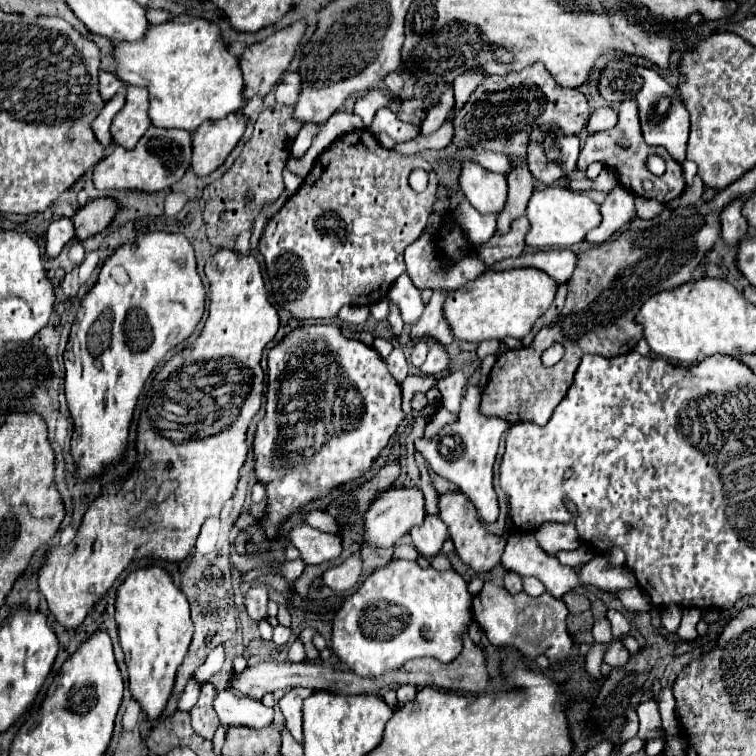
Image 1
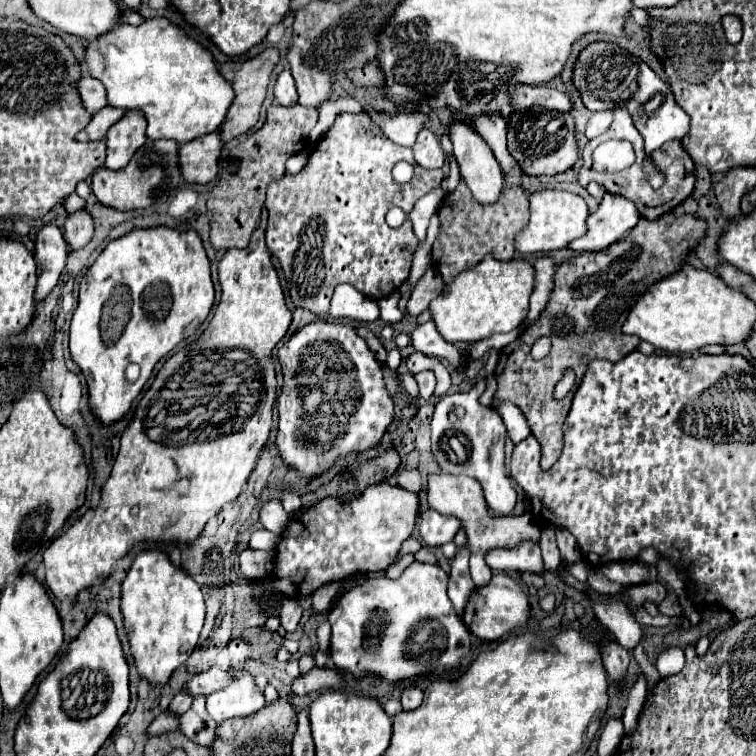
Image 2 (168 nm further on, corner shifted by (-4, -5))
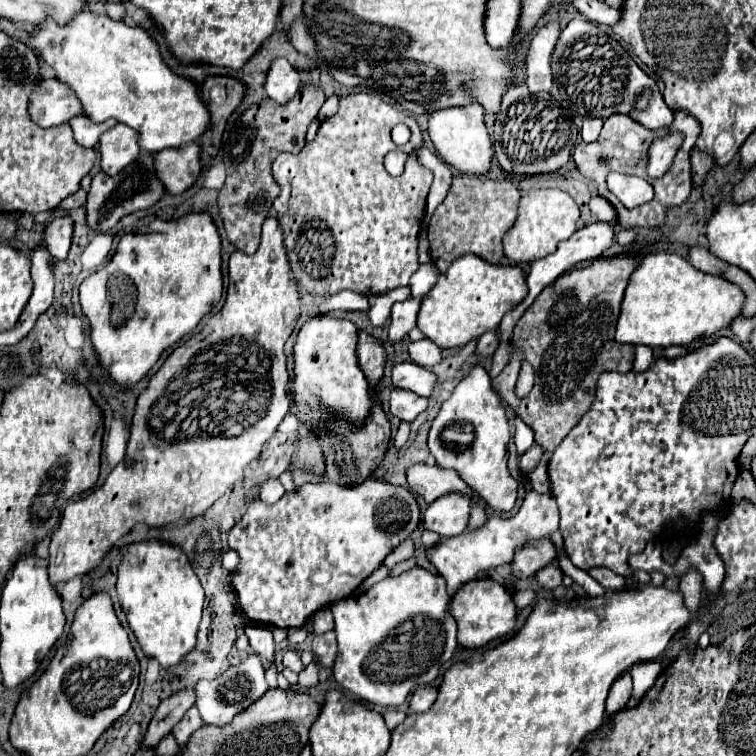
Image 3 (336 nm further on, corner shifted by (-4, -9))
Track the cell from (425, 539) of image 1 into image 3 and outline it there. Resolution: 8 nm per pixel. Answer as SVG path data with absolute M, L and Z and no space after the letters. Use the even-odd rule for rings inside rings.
M459 491L441 495L427 507L423 515L423 527L439 533L441 537L461 535L467 529L471 503L471 497Z

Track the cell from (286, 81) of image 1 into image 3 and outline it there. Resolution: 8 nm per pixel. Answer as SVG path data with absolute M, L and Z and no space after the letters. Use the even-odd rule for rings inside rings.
M279 57L267 69L263 87L271 99L275 99L277 103L287 103L295 97L295 91L299 91L299 73L287 59Z

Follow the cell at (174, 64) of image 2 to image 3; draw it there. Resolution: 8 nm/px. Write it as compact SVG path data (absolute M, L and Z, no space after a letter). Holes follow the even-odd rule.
M83 11L65 25L59 25L53 19L45 19L43 23L35 25L35 29L25 39L25 45L53 67L55 79L65 83L77 95L83 105L83 115L95 123L103 123L113 117L119 123L135 129L139 133L139 147L143 151L157 153L167 147L179 147L187 141L197 141L207 127L207 107L203 107L195 83L177 77L163 63L159 45L141 27L129 27L123 21L113 21L107 15Z

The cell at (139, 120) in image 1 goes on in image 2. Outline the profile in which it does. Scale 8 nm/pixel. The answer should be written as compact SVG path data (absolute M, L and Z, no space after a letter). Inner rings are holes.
M127 111L107 133L107 167L123 169L135 151L147 141L145 135L147 121L143 119L143 111Z

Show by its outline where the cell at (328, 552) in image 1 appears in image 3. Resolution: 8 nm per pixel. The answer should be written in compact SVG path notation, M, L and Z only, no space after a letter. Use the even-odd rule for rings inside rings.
M271 477L271 479L265 479L265 481L261 483L259 499L261 499L263 503L273 505L273 503L277 503L277 501L283 497L283 493L285 493L285 487L281 485L281 481L279 481L277 477Z

